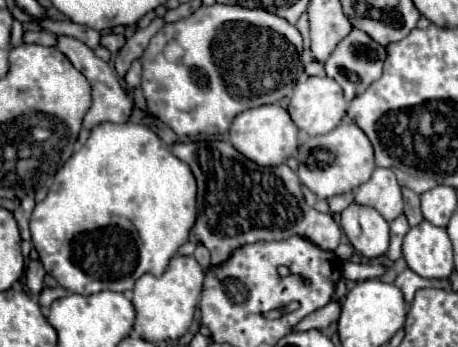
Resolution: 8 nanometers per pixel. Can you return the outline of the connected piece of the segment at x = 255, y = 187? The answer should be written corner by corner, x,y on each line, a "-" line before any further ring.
226,141
174,143
172,153
184,163
188,163
188,167
192,169
192,175
196,177
198,217
194,223
194,235
210,251
214,267
222,265
238,247
244,247
256,241
278,241
278,239
288,239
292,235
300,235
324,251
336,251
336,247
340,245
340,237
342,237
340,227
334,223
330,213
320,213
306,205
302,195
302,185
296,173
288,165
260,167
254,161
246,159
242,153
238,153

